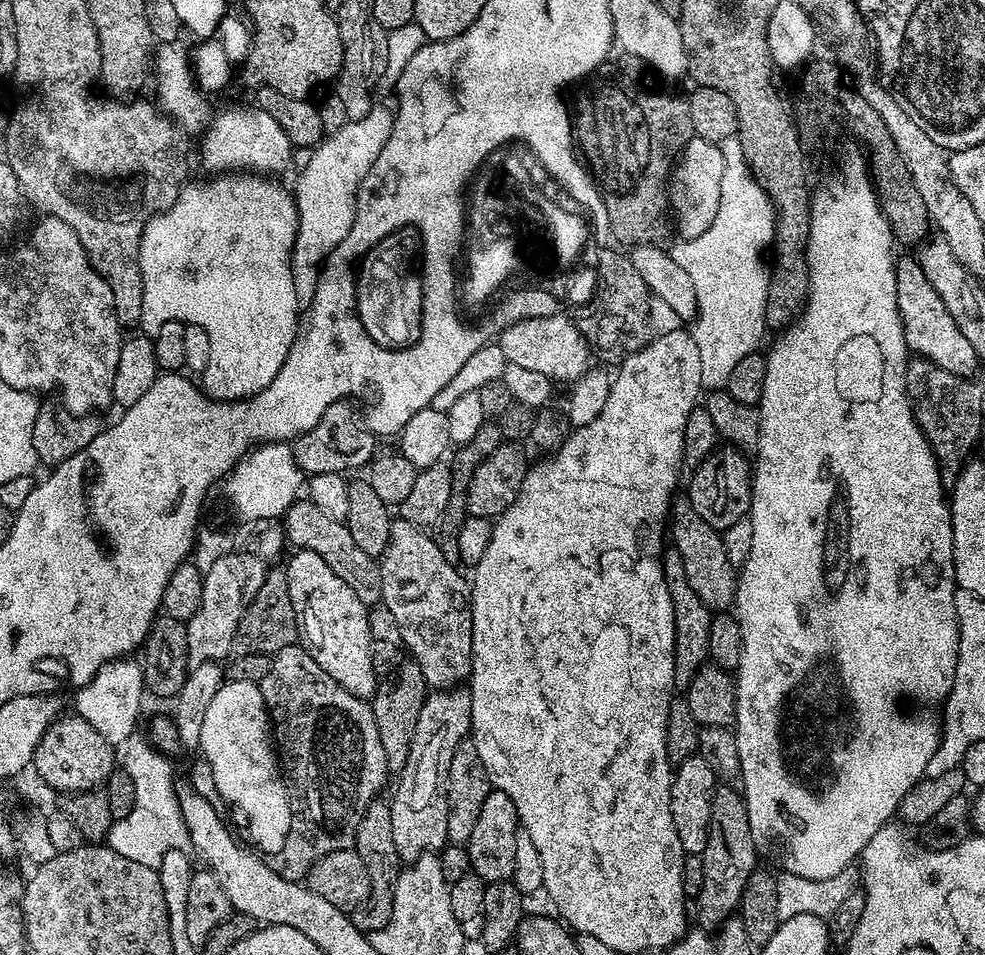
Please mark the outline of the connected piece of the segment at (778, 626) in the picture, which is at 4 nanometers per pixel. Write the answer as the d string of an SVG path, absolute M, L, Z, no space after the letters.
M856 168L856 176L848 176L848 184L832 184L828 179L825 179L821 183L821 188L817 192L815 189L811 193L810 207L812 217L810 218L810 234L808 235L808 249L806 250L808 269L810 270L808 302L804 305L804 310L800 313L798 319L777 335L780 337L773 342L772 349L767 349L766 386L762 386L762 398L758 405L760 409L760 441L755 450L755 459L757 458L757 460L754 460L752 474L752 510L750 513L754 538L738 572L736 602L734 605L734 615L742 630L742 658L738 662L736 669L734 669L734 679L736 681L736 723L734 731L738 742L742 795L746 802L746 814L750 814L750 834L756 843L757 853L764 855L765 852L777 864L777 869L790 874L796 874L802 878L826 879L834 877L838 870L842 870L843 867L853 863L859 857L870 842L870 838L874 838L874 834L878 834L878 830L891 821L888 820L891 816L895 817L897 815L905 794L916 783L925 779L928 763L940 741L942 731L941 709L943 709L944 702L948 699L950 690L954 686L960 627L956 621L956 611L954 610L954 598L956 597L958 585L954 574L954 554L952 553L952 510L949 501L946 499L946 484L938 471L936 456L916 420L916 414L912 410L912 401L908 399L908 361L910 351L904 337L904 323L898 308L894 251L892 252L892 244L894 245L892 227L888 224L888 220L880 208L880 199L876 196L876 189L866 168Z

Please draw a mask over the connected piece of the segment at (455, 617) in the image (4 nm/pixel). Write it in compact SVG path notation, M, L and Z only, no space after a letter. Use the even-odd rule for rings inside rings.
M399 518L392 521L388 545L378 563L383 607L388 608L398 621L407 655L422 670L422 678L429 689L447 690L463 685L472 674L472 602L466 576L459 572L461 569L457 565L442 558L442 550L438 550L435 539L425 529Z

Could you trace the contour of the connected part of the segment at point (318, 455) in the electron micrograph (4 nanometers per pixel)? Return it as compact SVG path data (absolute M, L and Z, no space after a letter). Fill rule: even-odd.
M351 403L332 404L314 427L291 441L294 458L300 469L309 477L331 472L344 474L347 473L347 468L364 470L369 467L377 455L378 437L376 433L370 431L367 423L358 415L357 409L355 412L348 404Z

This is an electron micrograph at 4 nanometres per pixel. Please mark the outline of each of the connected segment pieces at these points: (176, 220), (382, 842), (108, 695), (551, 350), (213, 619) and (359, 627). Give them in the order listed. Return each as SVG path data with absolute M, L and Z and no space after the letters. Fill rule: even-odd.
M220 174L209 184L192 184L180 189L176 201L144 223L138 250L138 266L142 274L142 314L138 325L143 335L151 338L156 335L158 326L167 320L181 320L184 325L202 326L210 338L210 362L206 362L206 370L202 373L202 388L213 400L247 400L258 394L270 382L274 382L274 374L282 370L282 362L286 362L286 354L290 354L290 346L296 337L298 317L302 309L294 294L294 278L290 257L292 243L296 240L296 202L284 188L275 184L275 179L265 178L260 174Z
M377 798L372 805L362 814L362 822L358 822L358 834L354 851L360 855L366 870L370 874L370 890L372 895L366 898L358 907L351 909L350 915L354 926L359 932L365 934L380 932L390 922L394 910L396 897L396 878L402 861L398 850L394 846L394 826L392 825L392 805L383 799Z
M132 658L110 660L100 667L98 674L94 674L94 678L90 682L79 685L75 691L75 715L90 722L90 726L94 726L94 730L98 730L98 734L102 734L102 738L106 738L106 742L110 742L114 746L124 746L130 736L137 731L136 723L140 720L140 703L143 702L144 696L146 697L144 669L137 661L135 664Z
M564 314L555 316L525 316L498 336L498 343L508 364L522 366L522 370L535 370L546 374L554 382L575 382L590 367L590 345L580 332L577 321L567 320Z
M269 523L265 528L268 529L261 534L260 545L253 552L225 551L224 556L215 560L203 573L202 602L186 621L188 659L193 665L220 662L224 655L232 652L232 639L242 614L268 577L269 567L275 561L272 559L286 548L286 533L279 523Z
M301 548L291 553L293 556L286 563L288 589L292 603L298 606L298 632L302 637L303 647L307 648L310 658L338 682L350 694L371 701L376 695L378 677L370 654L370 622L368 608L334 574L334 570L314 550Z

